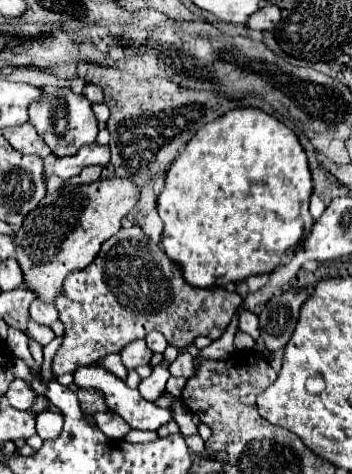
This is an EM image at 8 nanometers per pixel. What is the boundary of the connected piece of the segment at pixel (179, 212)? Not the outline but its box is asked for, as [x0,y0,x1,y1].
[158,108,314,288]

